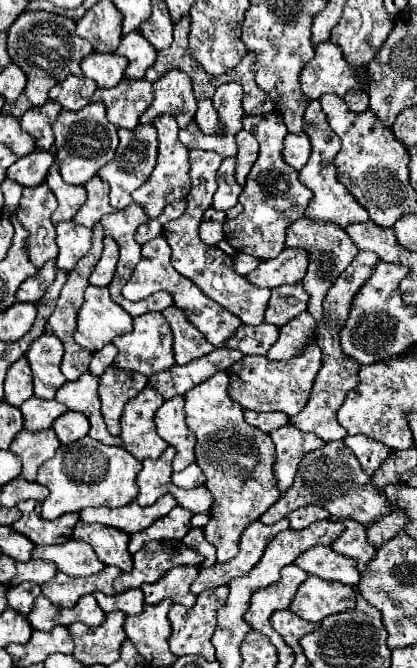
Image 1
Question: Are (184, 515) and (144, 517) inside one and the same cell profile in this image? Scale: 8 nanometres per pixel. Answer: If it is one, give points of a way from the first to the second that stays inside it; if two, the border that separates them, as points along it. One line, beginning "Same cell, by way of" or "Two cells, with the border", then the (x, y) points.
Two cells, with the border (130, 535), (149, 528), (156, 520), (162, 519), (178, 505)

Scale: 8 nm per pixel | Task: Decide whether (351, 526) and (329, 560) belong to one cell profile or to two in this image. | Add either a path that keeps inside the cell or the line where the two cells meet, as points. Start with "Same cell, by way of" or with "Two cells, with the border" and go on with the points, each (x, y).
Two cells, with the border (332, 547), (332, 550), (334, 550), (334, 552), (337, 552), (339, 555), (347, 556), (356, 560), (357, 569), (359, 570), (359, 573), (362, 574)

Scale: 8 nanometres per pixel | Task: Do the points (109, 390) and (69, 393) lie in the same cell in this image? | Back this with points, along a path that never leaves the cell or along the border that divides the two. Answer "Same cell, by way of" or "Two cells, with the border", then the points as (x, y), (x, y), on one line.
Two cells, with the border (99, 377), (98, 394), (100, 395), (101, 413), (104, 417), (106, 428), (108, 429), (108, 432), (112, 434), (112, 436), (119, 436)

